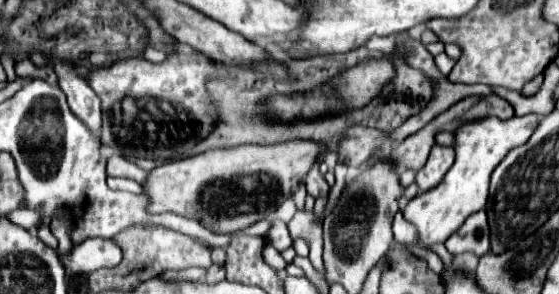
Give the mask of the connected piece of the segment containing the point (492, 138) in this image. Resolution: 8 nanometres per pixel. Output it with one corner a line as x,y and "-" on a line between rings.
533,114
523,118
513,116
509,120
489,116
465,122
455,130
455,164
445,174
441,184
437,184
433,190
417,194
413,200
409,200
409,204
403,210
405,218
417,228
421,244
431,246
437,242
445,242
453,232
459,230
459,226
465,222
469,214
485,208
489,198
489,178
491,172
497,168
497,162
501,162
505,154
509,154
509,150
525,144
537,128
537,122
539,118

